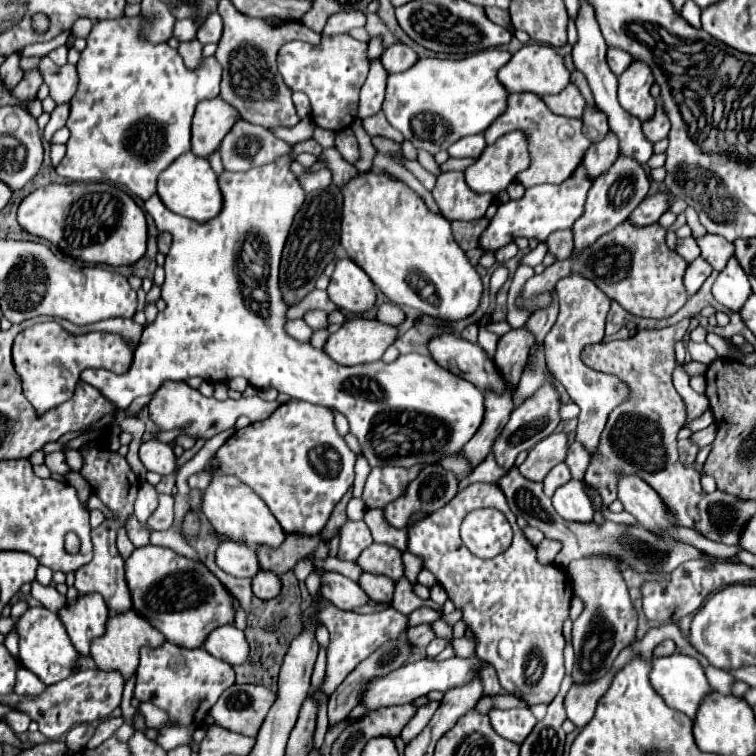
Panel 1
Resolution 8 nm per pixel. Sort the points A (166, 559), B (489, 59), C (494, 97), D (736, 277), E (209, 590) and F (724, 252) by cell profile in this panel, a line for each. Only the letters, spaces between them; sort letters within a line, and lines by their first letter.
A E
B C
D
F

